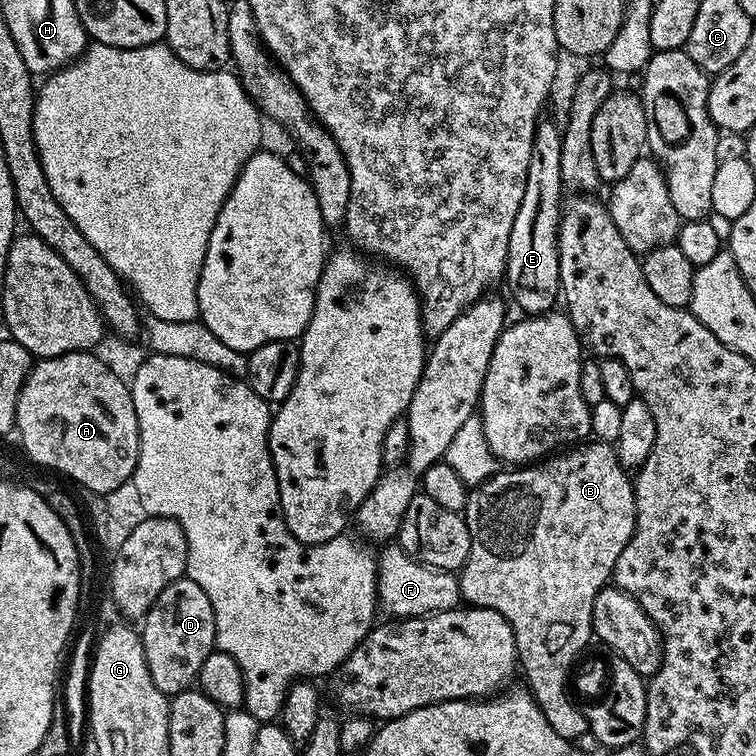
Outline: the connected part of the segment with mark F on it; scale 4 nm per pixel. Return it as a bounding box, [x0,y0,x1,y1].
[376,546,461,618]

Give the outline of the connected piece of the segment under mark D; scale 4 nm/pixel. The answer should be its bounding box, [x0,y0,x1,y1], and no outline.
[140,578,216,698]

